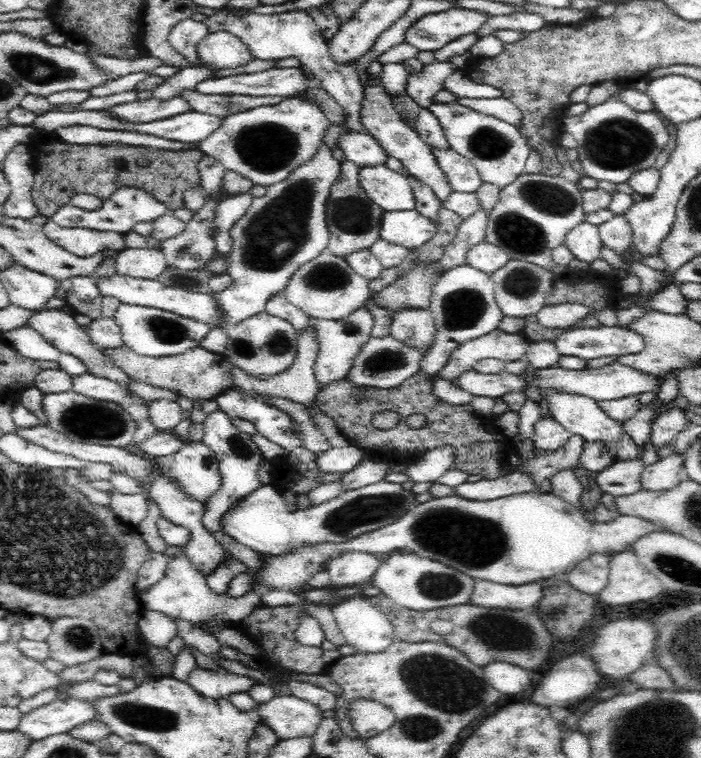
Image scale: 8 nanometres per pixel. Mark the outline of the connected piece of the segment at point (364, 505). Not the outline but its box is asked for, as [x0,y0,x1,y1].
[219,479,419,555]

